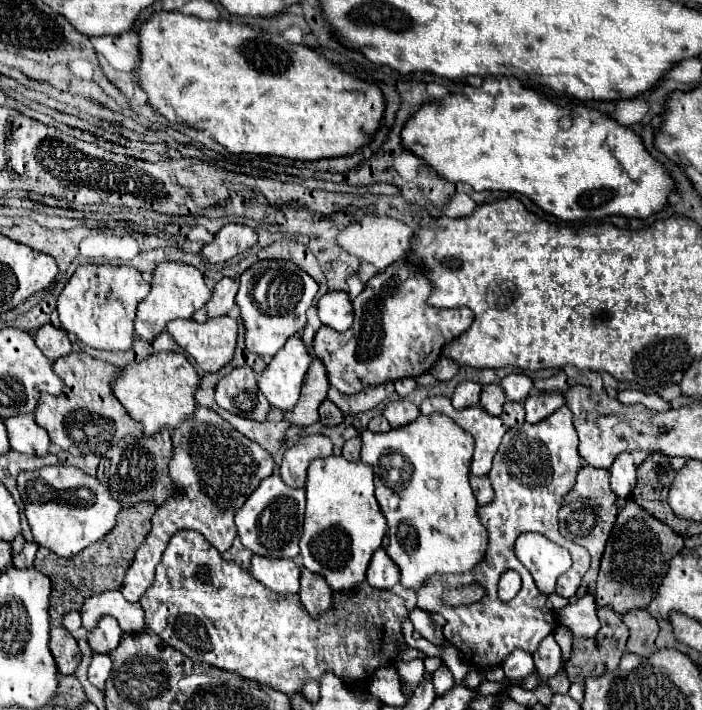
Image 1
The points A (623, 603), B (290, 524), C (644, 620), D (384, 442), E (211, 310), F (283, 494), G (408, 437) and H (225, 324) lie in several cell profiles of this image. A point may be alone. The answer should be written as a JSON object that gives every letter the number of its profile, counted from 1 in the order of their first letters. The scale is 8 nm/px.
{"A":1,"B":2,"C":3,"D":4,"E":5,"F":2,"G":4,"H":6}

